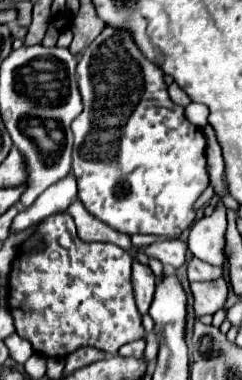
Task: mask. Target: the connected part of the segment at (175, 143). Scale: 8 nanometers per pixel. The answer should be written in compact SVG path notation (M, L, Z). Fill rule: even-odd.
M105 27L103 33L83 51L81 61L77 63L77 83L79 83L79 91L83 97L83 113L79 117L75 117L71 129L75 135L75 145L73 145L73 175L77 179L77 197L79 201L85 205L85 209L95 215L97 219L105 221L107 225L111 225L117 231L123 233L155 233L159 237L177 237L181 235L191 221L195 219L195 211L193 211L193 203L199 199L199 195L209 187L209 175L207 175L207 167L205 167L205 137L203 131L191 123L187 123L185 115L183 115L183 107L175 105L169 95L167 95L167 85L163 81L163 71L159 71L159 67L155 67L151 61L147 61L143 57L143 53L139 49L135 49L135 43L131 39L131 35L127 31L121 29L113 29L113 27Z

